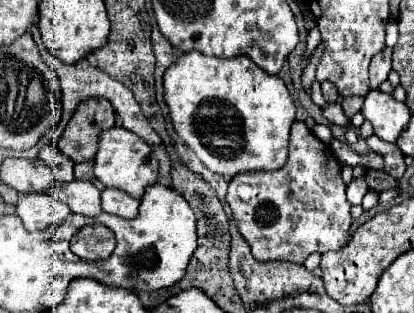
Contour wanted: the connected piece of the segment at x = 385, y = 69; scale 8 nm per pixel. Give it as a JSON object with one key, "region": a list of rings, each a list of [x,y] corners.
{"region":[[[385,48],[381,50],[373,60],[371,60],[371,66],[369,66],[369,80],[371,80],[371,88],[379,88],[381,82],[387,80],[391,72],[391,48]]]}

